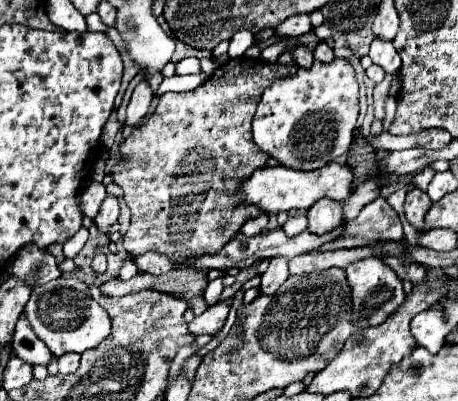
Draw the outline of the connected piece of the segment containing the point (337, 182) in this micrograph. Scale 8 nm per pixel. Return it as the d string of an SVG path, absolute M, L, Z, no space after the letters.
M329 163L319 171L295 171L289 167L265 167L255 171L243 185L245 203L259 205L265 213L269 211L289 211L289 209L309 209L315 201L329 197L335 201L345 201L353 193L353 171L347 163Z

